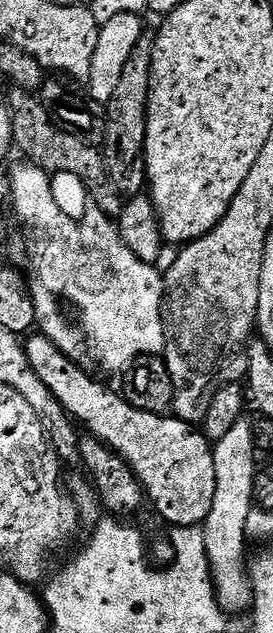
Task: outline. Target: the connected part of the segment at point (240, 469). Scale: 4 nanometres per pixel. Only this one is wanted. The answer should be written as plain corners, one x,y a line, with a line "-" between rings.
244,417
214,444
213,465
217,477
217,489
213,493
213,509
209,509
207,522
202,524
205,549
211,566
211,578
215,581
215,595
224,612
243,611
252,606
253,592
247,559
247,518
253,510
253,485
257,468
257,448
251,432
252,420

